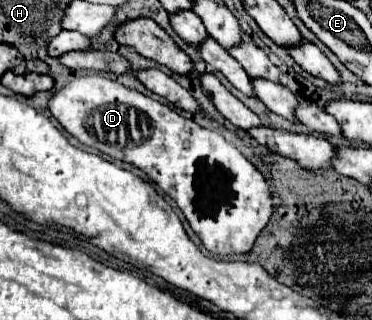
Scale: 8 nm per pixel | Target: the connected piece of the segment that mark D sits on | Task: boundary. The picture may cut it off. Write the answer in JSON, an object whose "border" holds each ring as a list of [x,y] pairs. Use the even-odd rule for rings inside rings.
{"border":[[[83,75],[69,81],[59,93],[51,97],[49,111],[63,125],[63,129],[83,145],[95,147],[101,153],[131,163],[147,173],[147,177],[153,179],[177,203],[177,207],[185,213],[191,229],[213,255],[223,257],[251,251],[259,231],[267,225],[273,205],[271,191],[263,175],[237,151],[237,147],[227,143],[219,133],[199,127],[195,121],[181,117],[171,107],[117,81],[99,75]]]}

